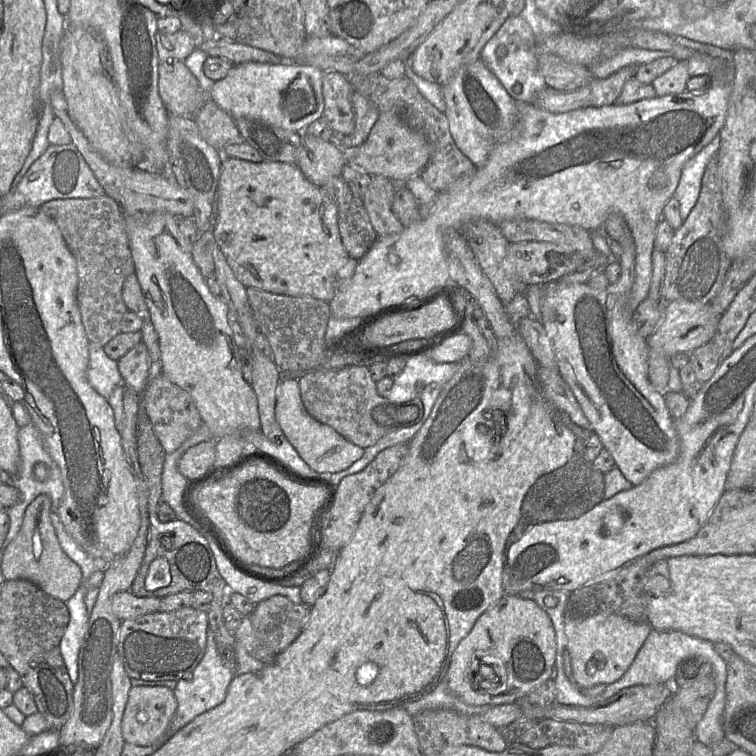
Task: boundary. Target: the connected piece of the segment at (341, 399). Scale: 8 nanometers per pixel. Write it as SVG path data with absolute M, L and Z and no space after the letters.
M351 365L338 370L316 369L304 374L298 382L301 400L308 414L363 449L374 445L386 434L407 426L407 422L401 422L404 418L402 406L379 395L368 366Z

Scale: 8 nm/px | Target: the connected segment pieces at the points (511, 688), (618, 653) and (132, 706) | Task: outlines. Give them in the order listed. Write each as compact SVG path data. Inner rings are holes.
M505 594L500 598L498 602L489 607L484 613L482 613L476 620L470 633L462 639L457 648L452 654L445 678L447 680L450 691L462 699L465 703L472 706L484 706L489 705L492 707L514 704L520 698L528 694L534 688L541 683L550 679L553 675L553 668L556 660L556 640L555 631L552 621L548 614L542 610L539 605L529 599L524 599L519 595ZM473 657L477 657L480 662L480 667L477 675L481 680L481 668L488 667L488 671L492 667L492 684L496 685L496 671L492 665L485 662L490 662L490 657L499 657L505 664L507 671L507 680L505 687L495 688L492 686L492 690L497 693L488 693L487 687L481 687L474 689L469 674L472 669Z
M613 613L585 617L566 614L564 631L576 683L590 688L599 684L608 685L620 679L631 666L651 630L647 622L633 622Z
M134 686L129 691L122 719L122 735L125 743L149 746L160 740L177 709L174 691L165 686Z

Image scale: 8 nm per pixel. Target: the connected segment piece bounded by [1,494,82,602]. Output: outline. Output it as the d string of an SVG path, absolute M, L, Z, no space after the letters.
M39 495L26 509L22 526L5 549L1 571L5 580L28 580L36 584L46 594L66 602L82 583L82 573L61 549L54 528L51 524L52 511L50 498Z

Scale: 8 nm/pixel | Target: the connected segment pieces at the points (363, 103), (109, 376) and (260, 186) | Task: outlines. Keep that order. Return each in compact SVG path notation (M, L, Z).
M353 92L351 104L354 111L355 128L349 135L335 134L334 141L340 148L358 146L363 143L380 115L376 105L359 93Z
M90 342L88 348L88 382L98 394L108 401L113 390L123 384L122 376L118 369L118 361L111 359L101 345Z
M223 157L221 172L216 191L217 214L214 220L213 234L218 246L224 253L235 276L246 287L256 287L262 290L289 296L311 296L329 302L337 292L337 275L349 258L339 232L338 208L323 188L311 183L302 173L297 164L283 162L254 163L233 157Z

